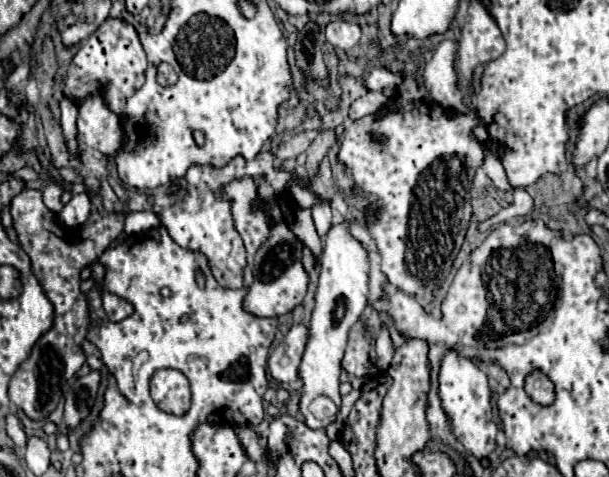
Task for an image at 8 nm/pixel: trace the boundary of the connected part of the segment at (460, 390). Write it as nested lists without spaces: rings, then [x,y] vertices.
[[[447,352],[439,370],[439,398],[441,408],[449,418],[451,432],[465,446],[465,450],[479,460],[491,454],[495,450],[497,424],[491,412],[491,390],[487,386],[485,372],[481,372],[471,358],[459,356],[459,352]]]

